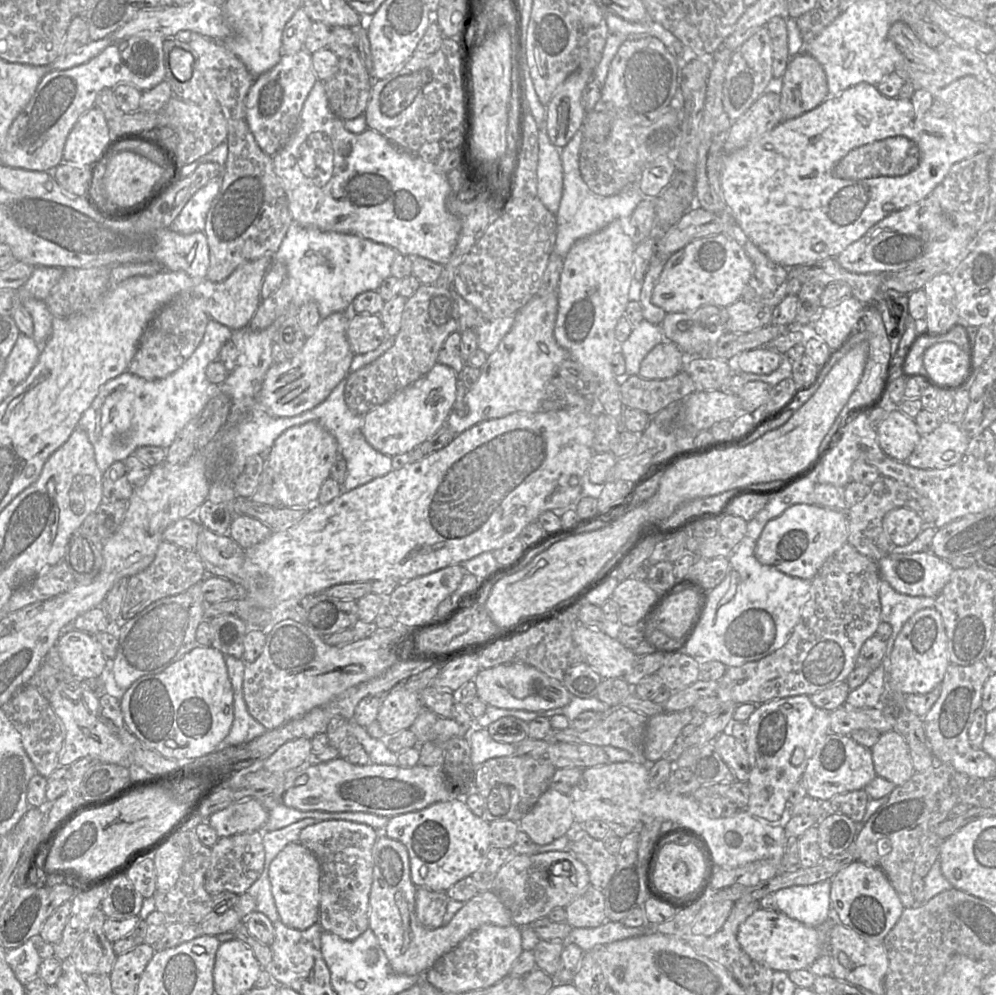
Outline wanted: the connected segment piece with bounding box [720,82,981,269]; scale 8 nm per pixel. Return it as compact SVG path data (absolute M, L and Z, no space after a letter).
M861 82L847 88L836 97L827 97L819 106L796 118L782 120L772 130L747 146L730 154L723 154L720 183L727 209L743 233L773 262L789 269L826 258L836 258L850 244L859 240L871 227L891 213L927 198L943 181L954 164L980 151L980 146L967 137L963 126L957 125L951 118L938 118L929 111L918 113L910 100L888 98L882 95L876 86Z

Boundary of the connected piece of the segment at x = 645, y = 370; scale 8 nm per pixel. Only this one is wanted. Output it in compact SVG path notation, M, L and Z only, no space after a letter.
M663 341L645 356L638 375L649 380L671 378L682 370L686 357L676 344Z

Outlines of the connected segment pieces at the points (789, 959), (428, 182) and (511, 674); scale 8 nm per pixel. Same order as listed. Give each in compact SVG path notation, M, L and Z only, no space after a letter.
M757 909L740 924L737 940L753 960L774 971L791 972L807 969L825 950L829 942L831 922L820 927L807 926L780 911Z
M317 80L309 93L302 112L300 114L298 126L290 140L272 156L274 171L286 192L289 210L294 222L305 228L315 228L325 232L338 232L344 234L354 234L373 242L384 244L394 248L397 253L413 257L420 256L429 259L441 266L444 266L450 259L461 230L461 223L457 216L447 209L447 199L451 195L451 186L447 179L447 173L440 171L435 163L426 162L417 154L402 150L394 145L382 134L367 129L363 133L354 134L344 127L344 120L336 116L330 108L326 95L324 82Z
M524 663L501 664L480 669L473 680L477 696L487 705L501 709L545 711L566 706L574 697L561 681Z

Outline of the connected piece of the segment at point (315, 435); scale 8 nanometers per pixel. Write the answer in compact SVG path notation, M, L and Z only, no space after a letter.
M309 421L284 431L266 453L265 459L273 471L273 489L282 507L311 507L317 502L324 481L338 456L334 436L316 421Z

